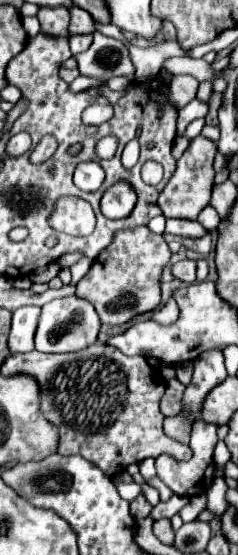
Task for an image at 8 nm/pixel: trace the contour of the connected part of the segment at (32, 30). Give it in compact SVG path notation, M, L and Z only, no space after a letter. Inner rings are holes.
M22 17L22 25L24 25L28 39L34 39L40 33L40 23L36 17Z

